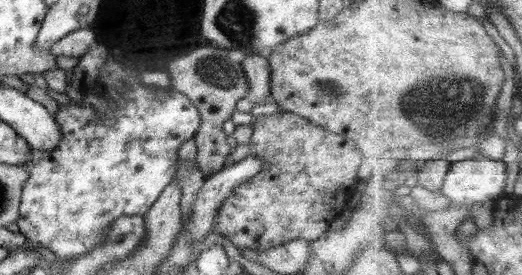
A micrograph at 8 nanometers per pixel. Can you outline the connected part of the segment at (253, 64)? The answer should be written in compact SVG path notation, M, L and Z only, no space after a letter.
M249 53L244 57L241 65L243 66L248 84L250 84L250 93L257 96L256 104L269 101L270 97L270 73L269 60L267 55L260 53Z

